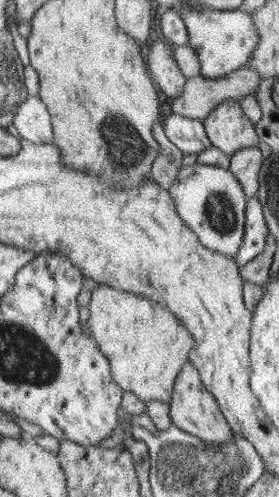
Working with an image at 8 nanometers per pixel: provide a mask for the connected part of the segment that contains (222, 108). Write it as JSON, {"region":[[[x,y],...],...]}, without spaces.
{"region":[[[224,100],[218,104],[208,117],[203,120],[206,135],[214,147],[221,149],[226,155],[231,156],[236,151],[249,147],[257,147],[260,141],[255,124],[242,112],[238,100]]]}

